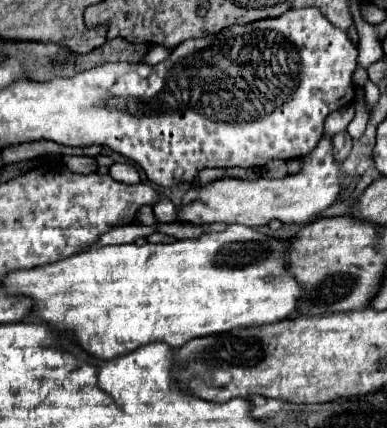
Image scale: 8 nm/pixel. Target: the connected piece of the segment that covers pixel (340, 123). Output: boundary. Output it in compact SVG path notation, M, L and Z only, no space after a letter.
M353 106L331 112L327 116L327 120L325 120L325 136L327 138L333 138L337 132L345 132L347 130L347 124L353 120L353 114L355 114L355 108Z

